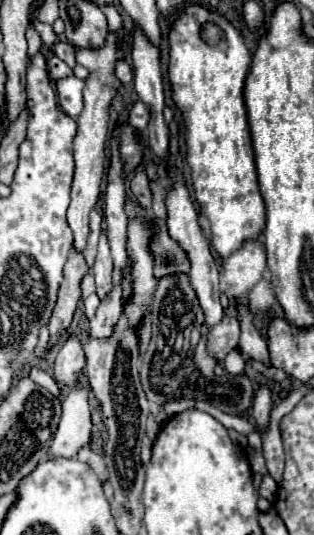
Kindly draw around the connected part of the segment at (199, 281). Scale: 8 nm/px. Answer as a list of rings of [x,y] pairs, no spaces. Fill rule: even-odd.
[[[175,175],[173,177],[175,181],[175,189],[167,195],[167,227],[169,227],[169,235],[189,253],[189,259],[191,259],[191,285],[199,297],[199,303],[201,303],[201,309],[205,313],[205,321],[209,327],[217,325],[223,317],[223,307],[221,307],[221,301],[219,301],[219,271],[215,267],[215,261],[213,261],[213,255],[209,251],[209,241],[205,239],[199,223],[197,223],[197,213],[195,213],[195,207],[191,203],[191,197],[189,197],[189,191],[183,183],[183,177],[181,175]]]

